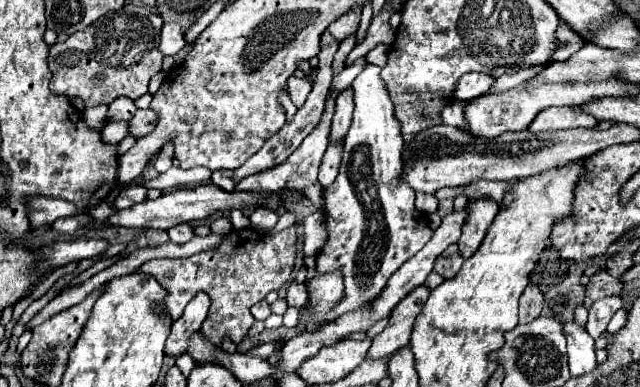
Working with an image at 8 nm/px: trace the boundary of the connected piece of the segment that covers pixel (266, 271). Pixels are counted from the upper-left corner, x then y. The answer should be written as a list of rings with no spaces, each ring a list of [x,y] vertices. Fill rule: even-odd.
[[[293,226],[271,238],[265,234],[257,234],[253,228],[247,228],[231,232],[217,250],[201,252],[191,258],[149,260],[139,270],[155,276],[157,282],[167,290],[165,306],[175,320],[181,316],[181,312],[197,292],[207,292],[211,305],[201,332],[219,344],[223,336],[229,336],[233,342],[239,344],[255,322],[249,308],[255,302],[263,300],[267,292],[279,290],[289,280],[295,264],[295,244],[297,232]]]

